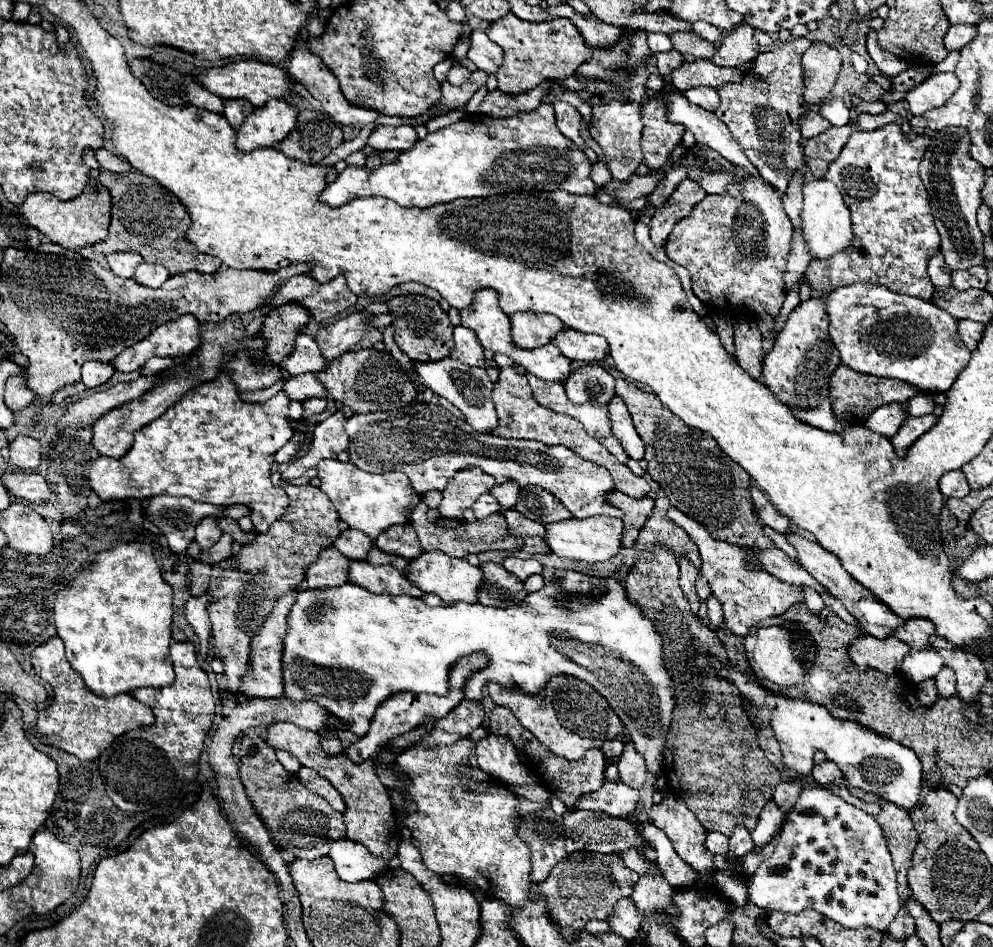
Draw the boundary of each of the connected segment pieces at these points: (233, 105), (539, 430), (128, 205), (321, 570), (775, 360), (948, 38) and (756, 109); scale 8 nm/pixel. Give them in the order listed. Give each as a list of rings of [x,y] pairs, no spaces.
[[[240,98],[238,100],[226,100],[226,104],[224,104],[224,116],[234,128],[238,128],[246,118],[244,106],[246,106],[246,116],[248,116],[254,110],[254,106],[248,100],[240,100]]]
[[[502,368],[498,382],[494,382],[494,390],[492,390],[492,400],[496,406],[496,414],[498,414],[498,426],[494,428],[494,436],[502,436],[502,438],[522,438],[522,440],[538,440],[544,444],[562,444],[566,448],[570,448],[572,452],[580,454],[582,458],[606,466],[608,472],[614,478],[616,490],[624,492],[626,496],[632,498],[642,498],[648,494],[650,486],[642,476],[636,476],[626,464],[620,464],[598,440],[594,440],[592,436],[586,434],[586,430],[582,428],[582,424],[570,416],[564,414],[556,414],[552,410],[546,410],[544,406],[540,406],[530,390],[530,384],[526,382],[526,376],[516,374],[514,368]]]
[[[100,170],[98,180],[110,190],[112,194],[112,224],[110,224],[110,236],[104,242],[98,242],[90,246],[96,254],[112,254],[112,252],[138,252],[142,254],[144,262],[160,262],[164,264],[170,274],[182,274],[188,270],[200,270],[200,272],[214,272],[220,268],[220,260],[214,256],[206,256],[190,242],[186,242],[184,234],[190,226],[190,216],[164,186],[160,186],[156,180],[148,178],[146,174],[138,170],[130,170],[126,174]]]
[[[334,546],[326,548],[318,560],[306,568],[304,588],[332,588],[346,584],[348,564],[350,560],[344,558]]]
[[[810,298],[806,302],[800,302],[788,316],[784,330],[776,336],[772,352],[764,358],[762,378],[764,384],[776,394],[776,398],[780,402],[786,402],[794,410],[794,416],[798,416],[798,420],[828,432],[842,432],[848,426],[834,420],[828,402],[830,376],[840,364],[840,354],[830,342],[828,324],[830,318],[822,298]]]
[[[956,24],[950,26],[948,34],[944,36],[944,44],[948,50],[960,50],[962,46],[966,46],[974,36],[976,36],[976,26],[974,24]]]
[[[796,38],[776,50],[760,52],[742,82],[728,82],[718,88],[720,106],[714,114],[728,126],[760,176],[782,192],[794,168],[808,172],[800,148],[800,120],[808,110],[808,104],[802,98],[804,84],[800,58],[810,46],[812,42],[808,38]]]

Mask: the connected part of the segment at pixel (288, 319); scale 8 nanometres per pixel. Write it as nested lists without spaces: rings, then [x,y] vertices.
[[[282,304],[270,310],[260,334],[266,338],[266,352],[274,364],[280,364],[294,348],[298,328],[308,324],[310,312],[302,304]]]

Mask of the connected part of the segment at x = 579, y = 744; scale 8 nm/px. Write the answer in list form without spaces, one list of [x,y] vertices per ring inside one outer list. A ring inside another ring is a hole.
[[[556,676],[538,696],[522,696],[522,692],[498,688],[498,684],[488,684],[488,692],[494,704],[512,710],[526,730],[550,752],[566,760],[580,760],[586,750],[600,748],[604,740],[614,740],[624,734],[624,726],[610,704],[586,682],[572,676]]]

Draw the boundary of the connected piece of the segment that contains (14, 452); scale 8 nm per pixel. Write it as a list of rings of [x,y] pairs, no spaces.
[[[16,436],[8,446],[8,460],[10,464],[18,466],[20,470],[34,470],[40,464],[40,442],[32,436]]]

